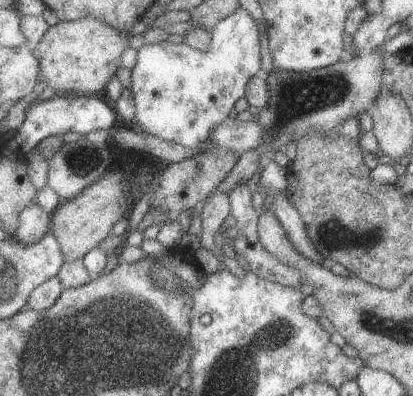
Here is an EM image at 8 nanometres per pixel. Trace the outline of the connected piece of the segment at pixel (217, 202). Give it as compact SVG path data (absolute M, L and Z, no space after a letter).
M215 190L204 202L201 210L204 230L199 236L201 242L214 242L215 233L221 228L225 218L230 216L230 199L227 193Z

